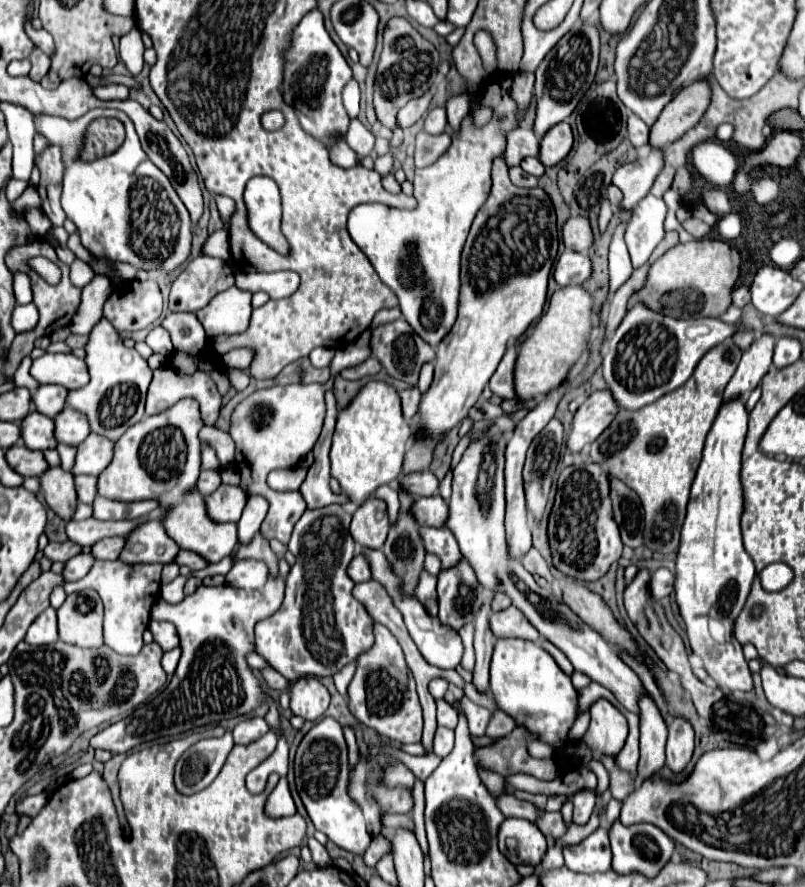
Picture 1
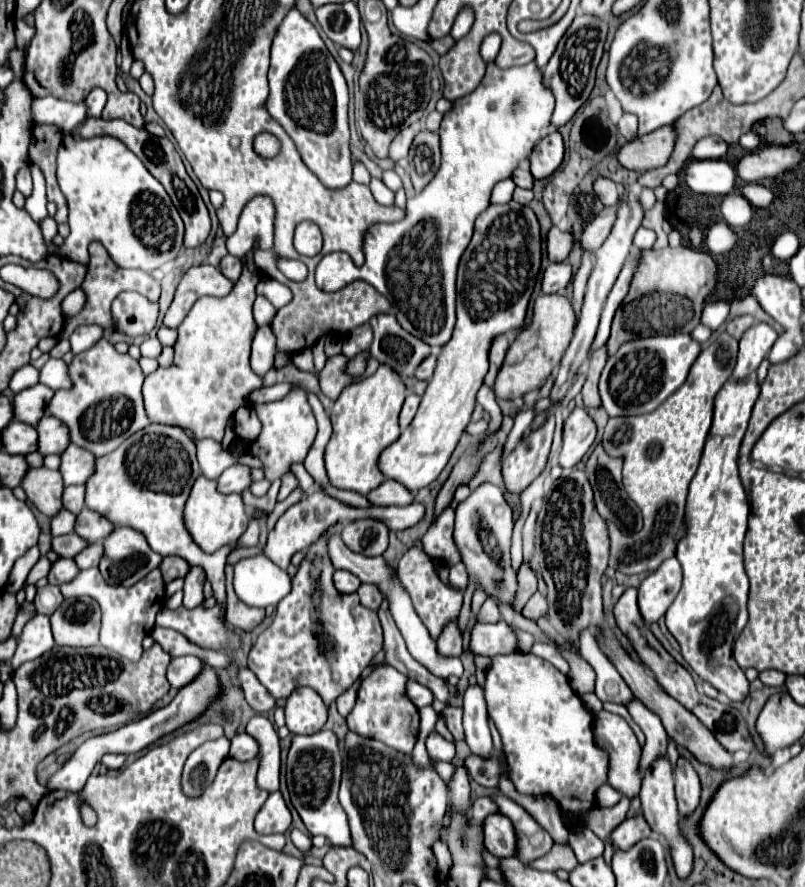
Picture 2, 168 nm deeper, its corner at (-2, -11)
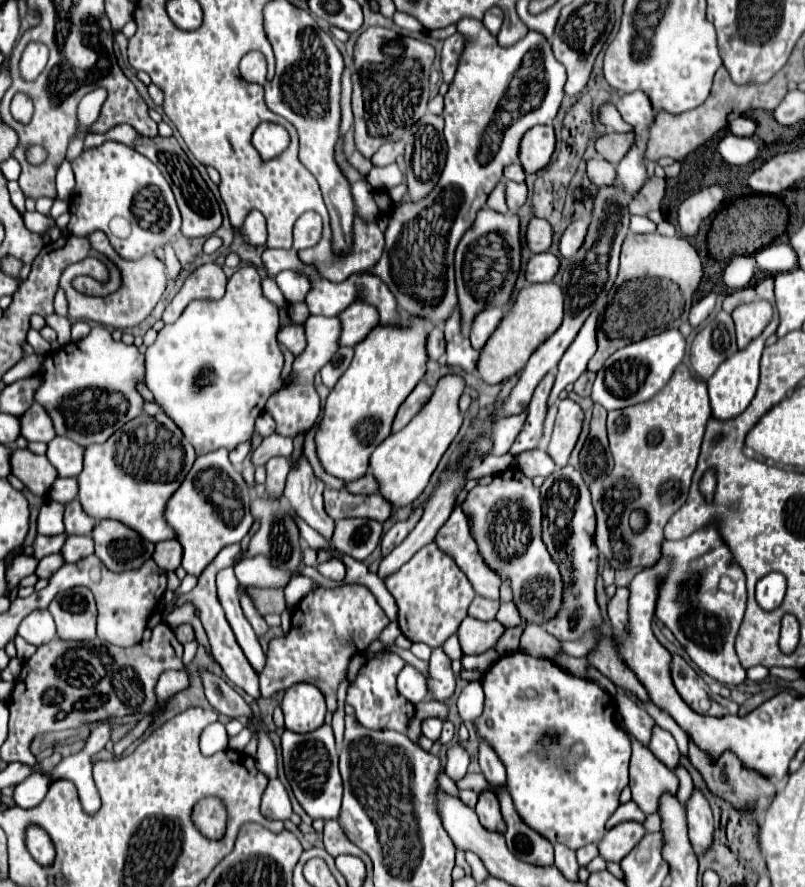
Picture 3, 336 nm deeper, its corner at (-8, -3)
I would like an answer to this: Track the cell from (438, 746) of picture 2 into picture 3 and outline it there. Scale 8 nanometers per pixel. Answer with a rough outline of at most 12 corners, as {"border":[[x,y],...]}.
{"border":[[428,718],[422,722],[422,732],[432,742],[442,734],[442,720]]}

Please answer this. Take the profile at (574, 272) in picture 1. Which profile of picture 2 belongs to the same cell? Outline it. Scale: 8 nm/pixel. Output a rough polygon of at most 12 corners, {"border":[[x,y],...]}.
{"border":[[568,262],[550,264],[542,294],[562,294],[572,278]]}

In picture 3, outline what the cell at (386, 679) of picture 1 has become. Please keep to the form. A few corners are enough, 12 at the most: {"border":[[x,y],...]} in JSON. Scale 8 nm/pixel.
{"border":[[384,654],[358,672],[346,702],[370,730],[406,732],[416,708],[398,694],[404,660]]}

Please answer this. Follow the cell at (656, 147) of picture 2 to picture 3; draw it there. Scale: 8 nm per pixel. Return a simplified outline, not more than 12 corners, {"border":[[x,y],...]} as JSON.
{"border":[[608,132],[596,140],[604,160],[618,164],[634,144],[636,134]]}

